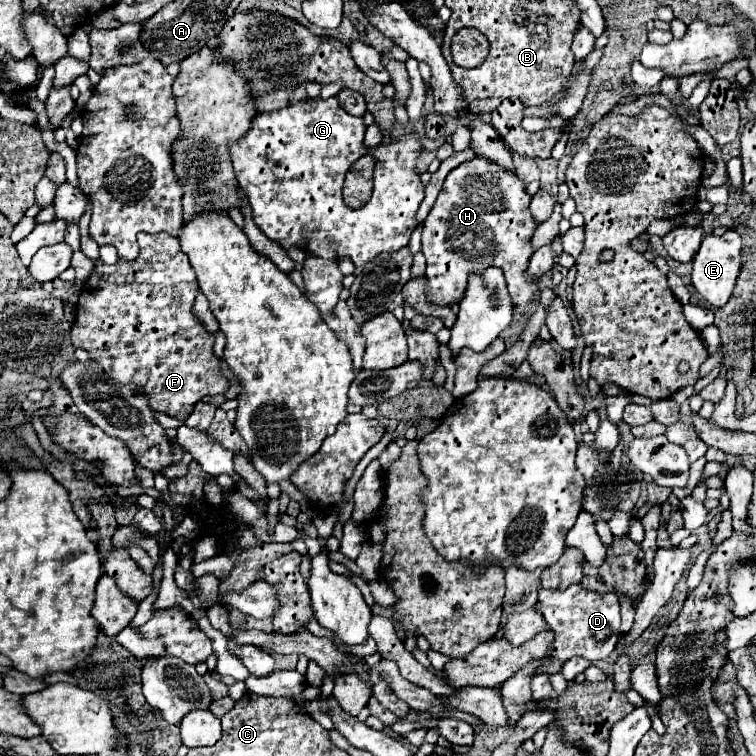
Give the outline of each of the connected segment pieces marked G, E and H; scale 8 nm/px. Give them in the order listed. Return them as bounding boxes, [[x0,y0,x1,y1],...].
[[229,98,423,266],[691,230,741,308],[421,158,539,314]]

